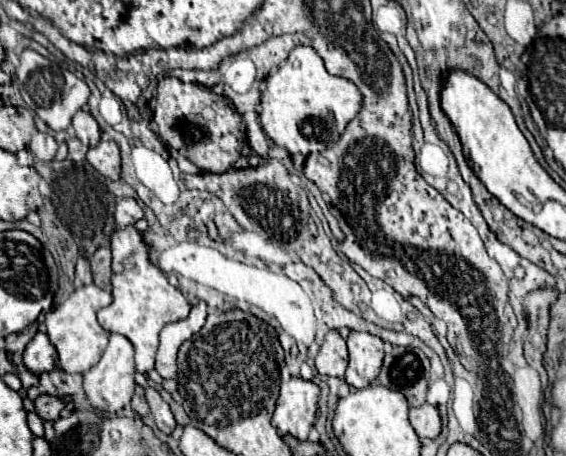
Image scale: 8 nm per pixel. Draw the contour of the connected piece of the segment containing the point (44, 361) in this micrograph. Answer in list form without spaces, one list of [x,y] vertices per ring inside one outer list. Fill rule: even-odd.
[[[39,331],[33,337],[33,341],[27,345],[23,361],[29,371],[33,371],[35,375],[41,375],[55,367],[55,357],[57,357],[57,349],[53,349],[47,333]]]

